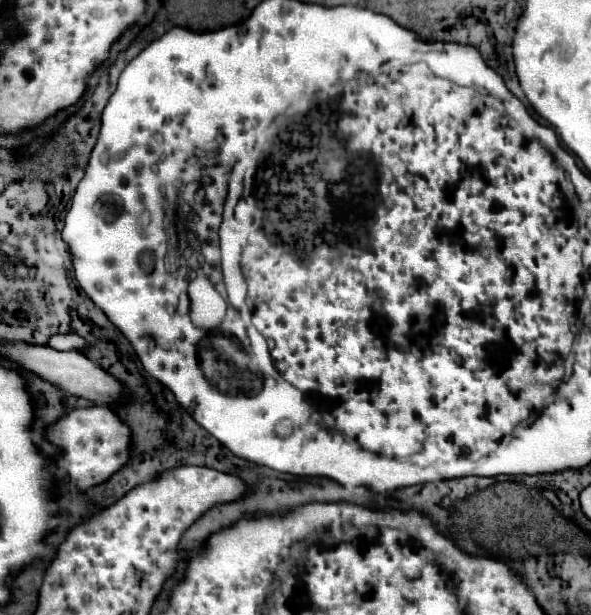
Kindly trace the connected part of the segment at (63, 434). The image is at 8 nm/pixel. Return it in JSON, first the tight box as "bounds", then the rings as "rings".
{"bounds":[49,406,129,492],"rings":[[[107,406],[75,408],[71,410],[71,414],[59,420],[49,434],[51,442],[65,452],[73,484],[81,492],[91,486],[103,484],[125,466],[125,460],[129,460],[129,436],[129,426],[121,422],[121,418]]]}

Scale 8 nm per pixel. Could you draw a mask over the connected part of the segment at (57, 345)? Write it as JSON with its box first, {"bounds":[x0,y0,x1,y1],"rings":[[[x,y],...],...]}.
{"bounds":[49,334,89,352],"rings":[[[55,334],[49,338],[49,346],[55,348],[55,350],[77,350],[77,352],[83,352],[89,348],[89,342],[79,336],[79,334]]]}

